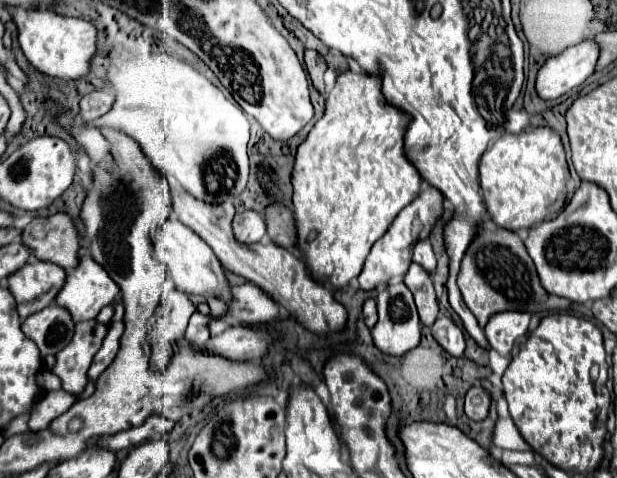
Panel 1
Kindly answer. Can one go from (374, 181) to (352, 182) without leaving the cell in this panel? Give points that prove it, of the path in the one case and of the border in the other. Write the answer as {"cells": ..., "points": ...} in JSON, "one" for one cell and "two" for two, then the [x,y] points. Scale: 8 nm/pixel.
{"cells":"one","points":[[362,179]]}

